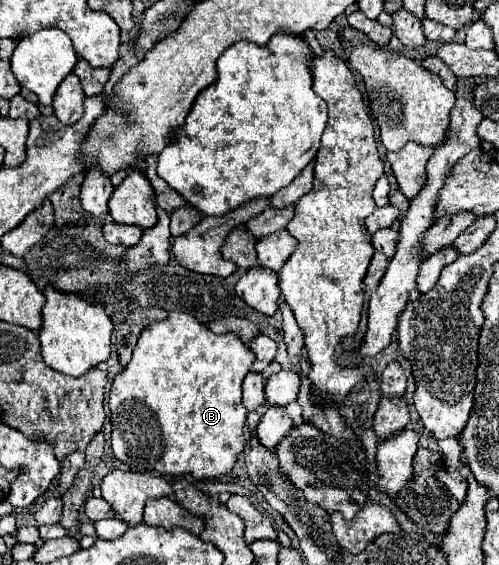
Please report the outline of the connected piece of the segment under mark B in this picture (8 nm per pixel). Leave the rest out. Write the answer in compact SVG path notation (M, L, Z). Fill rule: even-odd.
M169 313L167 319L151 323L141 331L129 365L113 379L111 449L115 457L133 471L157 471L161 475L219 477L233 469L245 449L247 411L241 401L241 383L255 361L253 351L237 335L215 335L189 313Z

